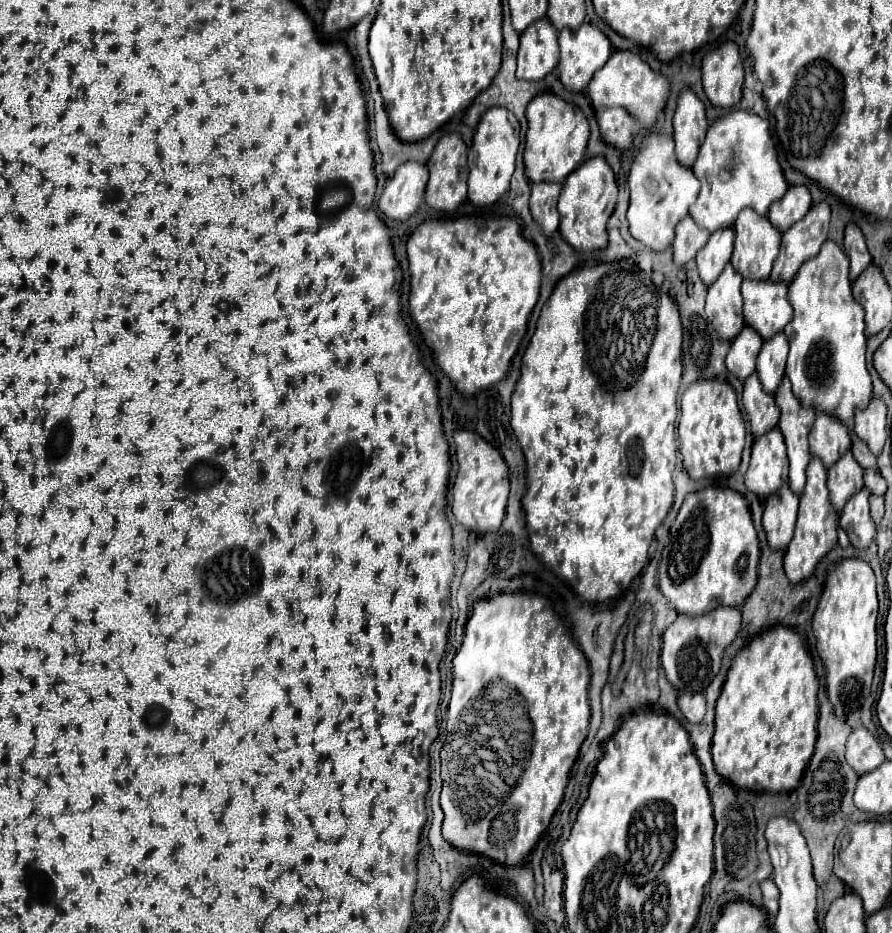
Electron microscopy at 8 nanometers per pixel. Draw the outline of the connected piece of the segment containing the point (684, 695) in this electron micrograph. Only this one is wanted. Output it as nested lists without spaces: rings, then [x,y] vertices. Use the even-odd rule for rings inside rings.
[[[680,692],[678,706],[692,724],[700,722],[706,714],[706,698],[702,692]]]

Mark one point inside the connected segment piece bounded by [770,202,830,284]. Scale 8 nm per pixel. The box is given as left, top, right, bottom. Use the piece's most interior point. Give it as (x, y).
(801, 241)

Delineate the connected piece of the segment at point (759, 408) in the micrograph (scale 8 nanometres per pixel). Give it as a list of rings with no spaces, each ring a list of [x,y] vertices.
[[[756,372],[750,374],[750,378],[744,380],[742,404],[744,404],[744,410],[748,414],[748,420],[750,420],[750,428],[752,428],[754,438],[762,436],[764,432],[772,430],[778,424],[780,410],[778,410],[778,406],[774,402],[774,396],[768,394],[762,388]]]

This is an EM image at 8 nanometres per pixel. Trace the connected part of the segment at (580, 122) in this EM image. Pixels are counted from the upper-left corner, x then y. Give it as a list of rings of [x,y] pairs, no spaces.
[[[542,92],[534,96],[526,108],[528,132],[524,144],[524,166],[530,182],[562,182],[570,170],[574,170],[582,160],[588,146],[588,122],[584,112],[562,100],[552,92]]]

